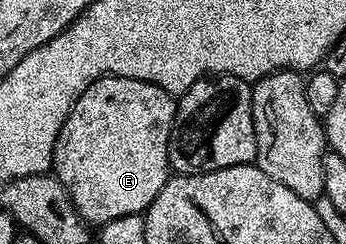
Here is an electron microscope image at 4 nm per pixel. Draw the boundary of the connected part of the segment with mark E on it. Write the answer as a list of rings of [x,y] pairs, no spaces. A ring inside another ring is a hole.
[[[105,75],[75,101],[53,146],[52,174],[67,189],[75,209],[90,225],[115,221],[115,217],[142,214],[155,201],[159,189],[171,177],[169,138],[177,112],[174,96],[159,85],[131,77]]]

